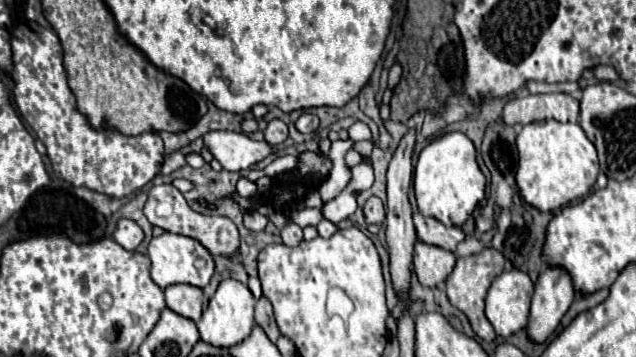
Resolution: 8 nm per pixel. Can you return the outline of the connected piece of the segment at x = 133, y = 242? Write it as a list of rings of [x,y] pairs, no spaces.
[[[121,218],[117,222],[115,232],[113,232],[113,240],[117,244],[121,244],[125,250],[135,250],[143,240],[143,230],[141,230],[141,226],[137,222]]]

